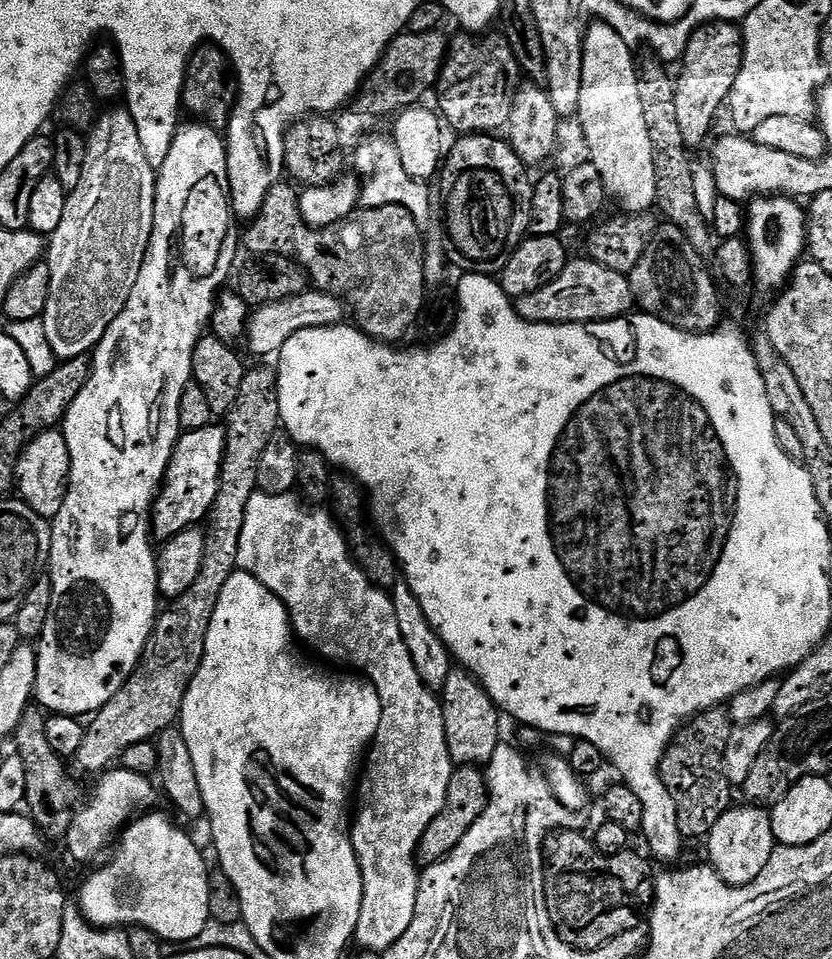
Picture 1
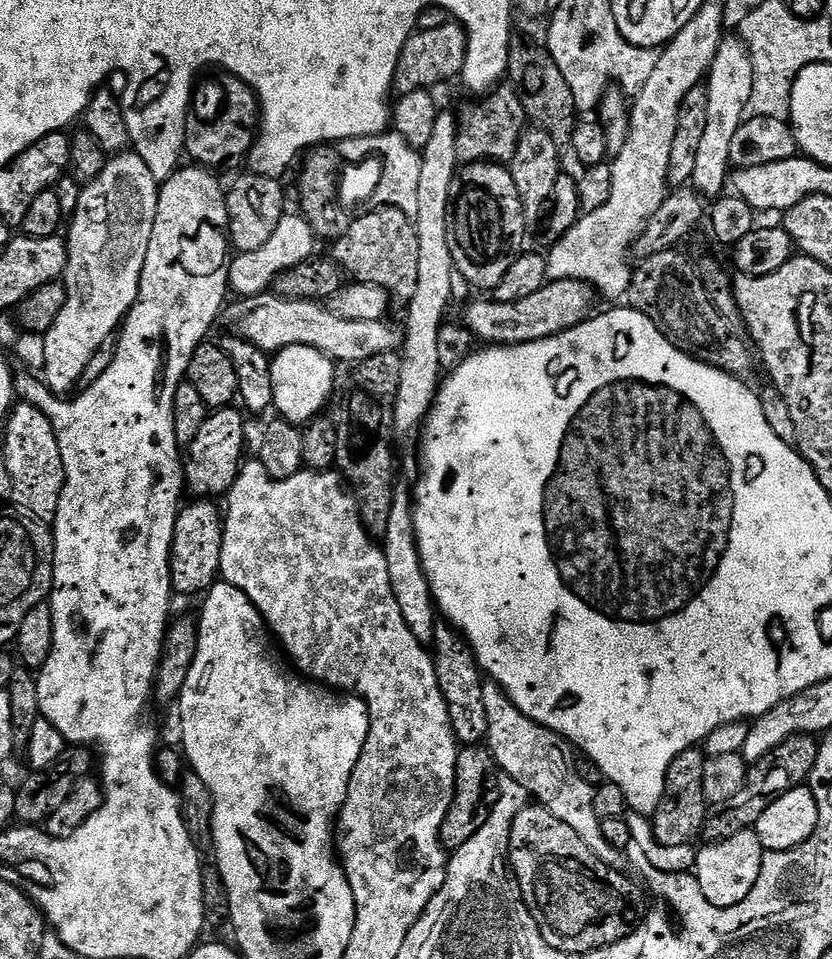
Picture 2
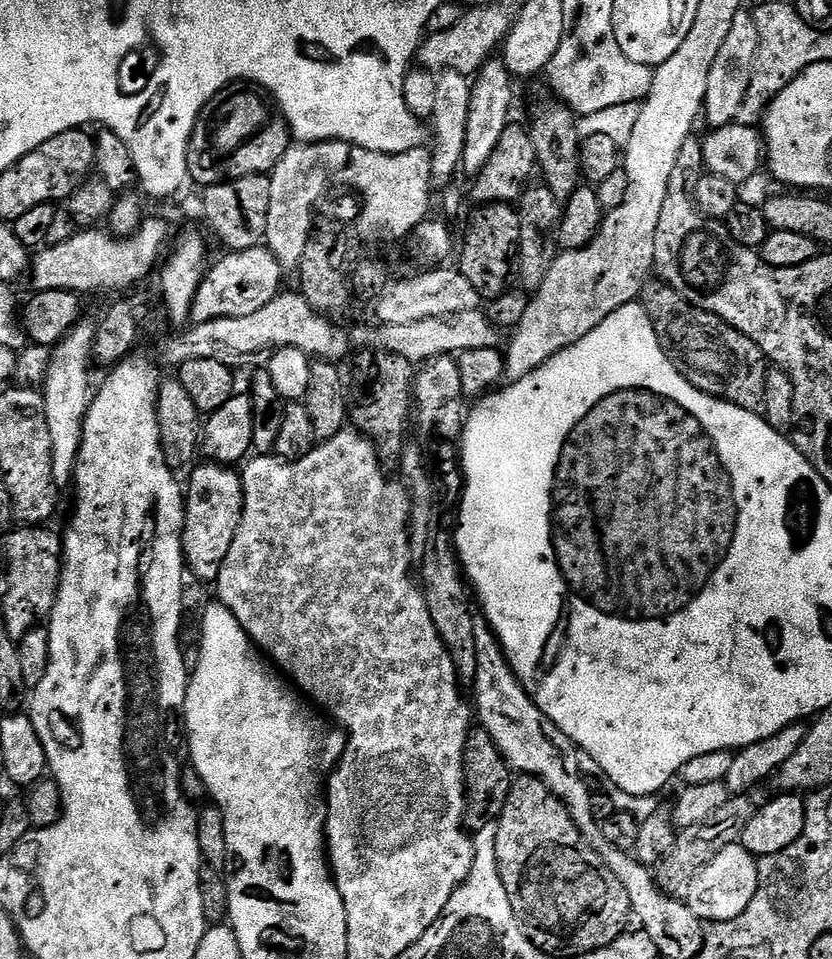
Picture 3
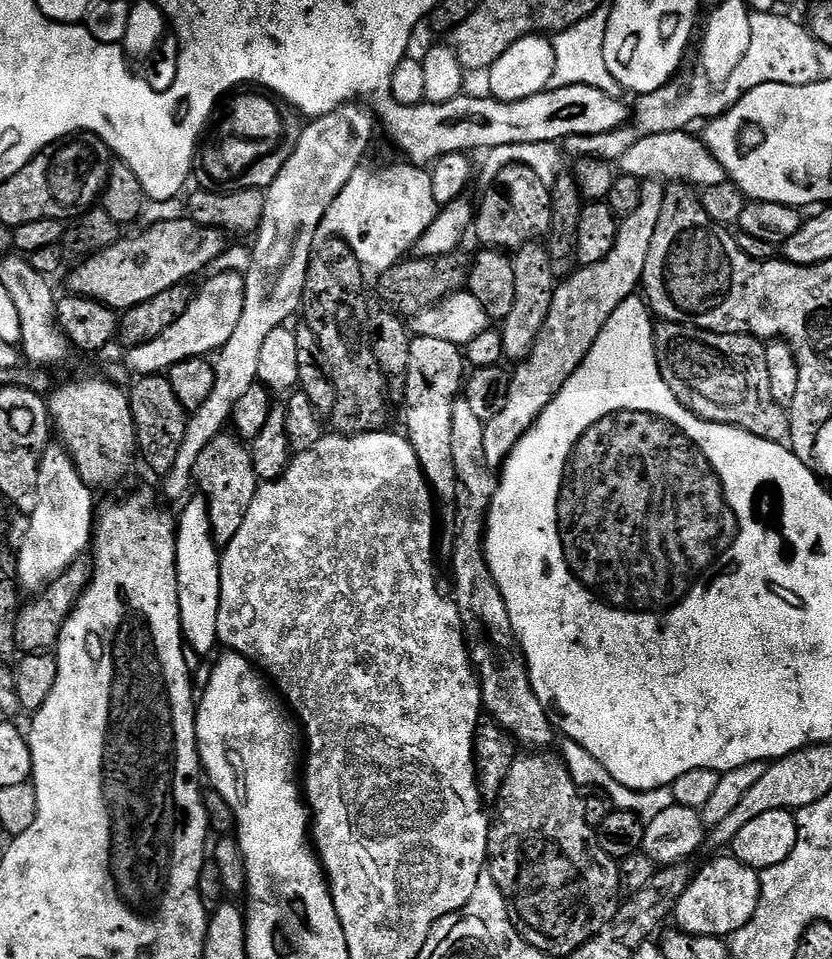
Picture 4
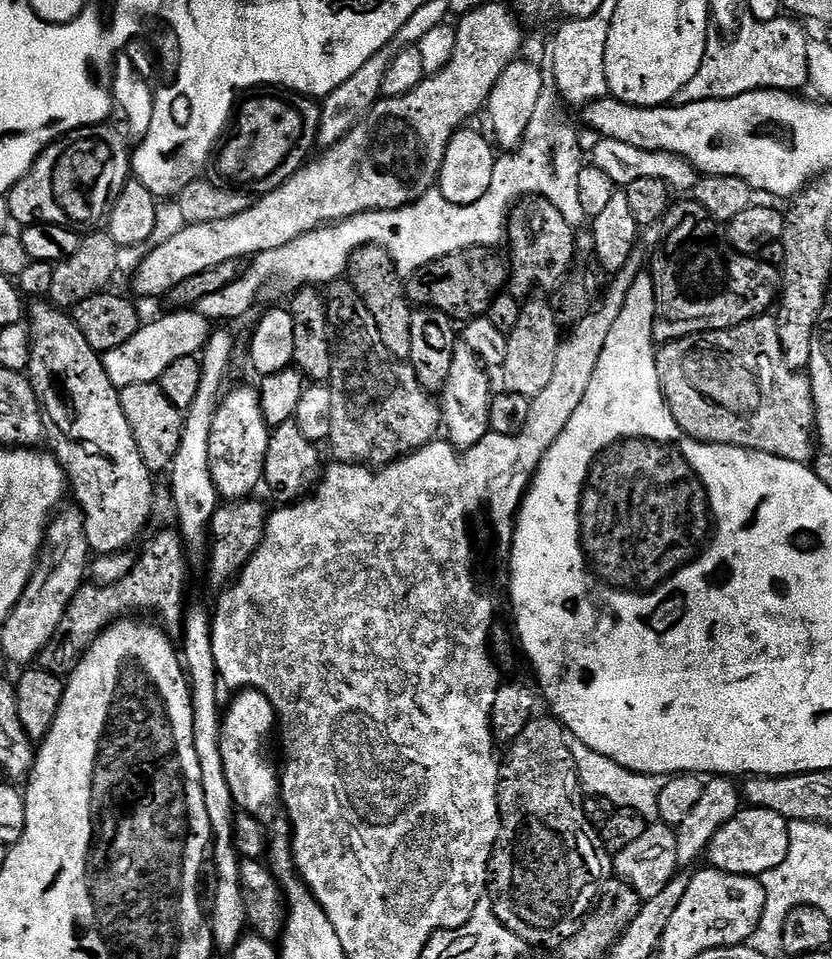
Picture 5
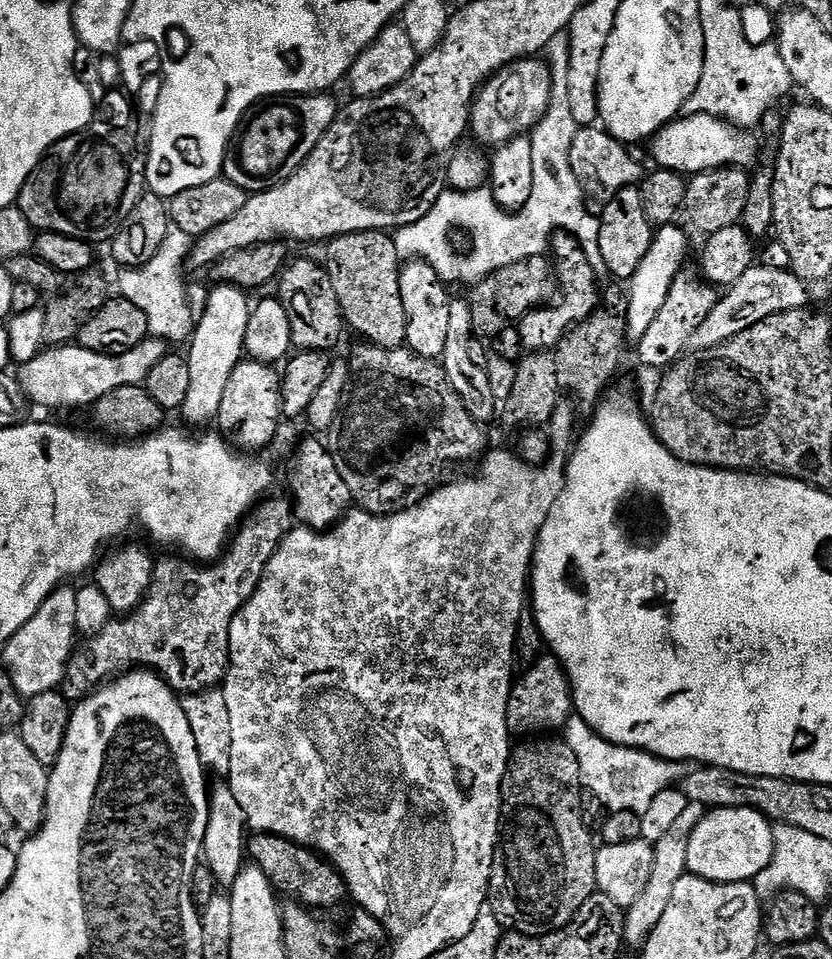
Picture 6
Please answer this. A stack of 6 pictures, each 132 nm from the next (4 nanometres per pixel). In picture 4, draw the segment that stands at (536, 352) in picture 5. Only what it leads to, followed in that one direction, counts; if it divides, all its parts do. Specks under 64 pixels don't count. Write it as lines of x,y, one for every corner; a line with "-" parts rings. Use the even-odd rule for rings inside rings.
533,242
515,249
512,256
514,266
514,310
506,314
502,322
504,355
512,362
519,362
530,354
536,345
538,334
550,314
550,302
556,293
558,277
550,270
550,254
543,243

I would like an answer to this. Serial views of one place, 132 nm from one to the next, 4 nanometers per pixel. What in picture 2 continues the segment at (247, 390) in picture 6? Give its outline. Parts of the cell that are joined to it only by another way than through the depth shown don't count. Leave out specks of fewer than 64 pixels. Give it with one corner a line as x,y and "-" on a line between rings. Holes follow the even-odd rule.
196,498
193,504
185,503
176,514
174,538
170,550
170,578
172,579
173,593
184,596
196,596
207,593
220,576
220,559
222,558
222,542
224,541
224,516
215,508
213,501
208,498

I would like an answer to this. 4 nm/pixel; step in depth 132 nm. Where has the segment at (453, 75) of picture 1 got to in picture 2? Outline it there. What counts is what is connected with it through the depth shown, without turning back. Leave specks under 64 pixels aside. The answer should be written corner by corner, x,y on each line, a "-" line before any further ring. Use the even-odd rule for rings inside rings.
500,86
491,94
459,109
456,126
456,158
461,165
481,162
510,162
526,130
526,117
520,95
511,86

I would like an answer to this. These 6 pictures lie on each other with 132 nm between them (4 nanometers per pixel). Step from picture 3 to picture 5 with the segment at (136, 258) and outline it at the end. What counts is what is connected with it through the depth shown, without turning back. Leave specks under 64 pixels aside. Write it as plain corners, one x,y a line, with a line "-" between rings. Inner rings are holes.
490,2
459,17
455,25
454,58
450,58
450,62
440,73
425,78
417,88
404,96
379,99
357,122
352,132
323,153
321,160
313,159
305,163
282,186
253,199
250,210
242,210
242,214
234,214
234,218
222,218
222,222
189,224
174,235
174,238
149,251
131,277
137,294
167,297
174,286
178,286
178,282
186,282
186,278
194,278
194,274
202,274
202,270
210,270
210,266
219,266
220,263
231,260
243,261
256,256
260,251
276,250
285,246
323,225
332,225
363,212
393,211
422,198
427,191
437,187
443,155
446,154
452,136
457,129
463,129
469,123
468,116
474,115
479,108
481,111
487,105
498,78
502,78
502,70
506,70
506,66
514,63
521,55
524,32
519,23
521,21
509,5
507,8
506,5
496,2

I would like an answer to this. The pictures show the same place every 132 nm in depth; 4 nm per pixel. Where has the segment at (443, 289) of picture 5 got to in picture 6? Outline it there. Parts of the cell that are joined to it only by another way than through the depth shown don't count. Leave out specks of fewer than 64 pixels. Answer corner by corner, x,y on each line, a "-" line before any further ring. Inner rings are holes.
547,255
528,257
524,261
496,270
471,290
473,333
480,338
496,338
502,330
519,322
527,312
545,307
557,295
556,270

